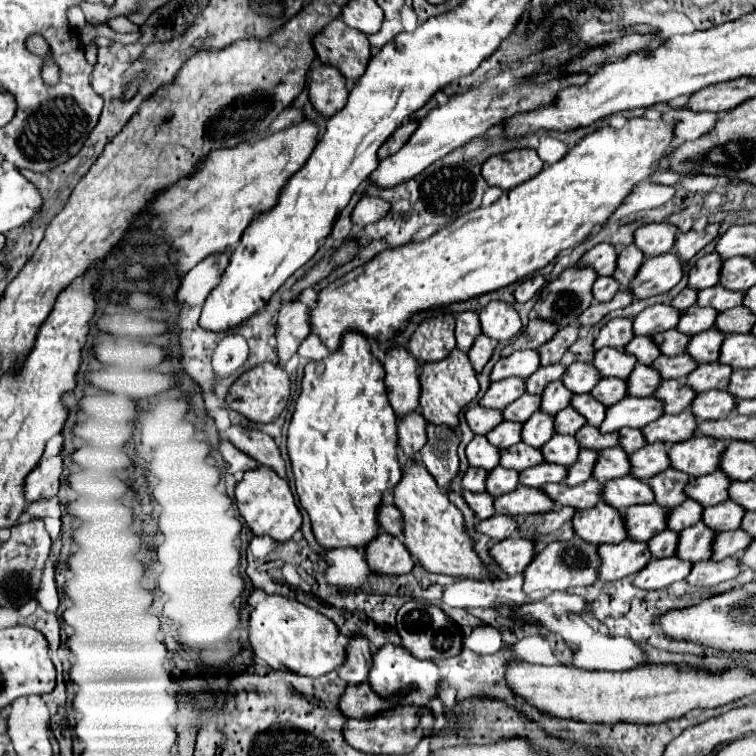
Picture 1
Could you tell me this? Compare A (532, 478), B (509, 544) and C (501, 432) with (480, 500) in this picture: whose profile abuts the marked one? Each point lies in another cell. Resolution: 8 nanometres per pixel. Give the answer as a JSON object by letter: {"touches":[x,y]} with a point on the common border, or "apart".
{"A":"apart","B":"apart","C":"apart"}

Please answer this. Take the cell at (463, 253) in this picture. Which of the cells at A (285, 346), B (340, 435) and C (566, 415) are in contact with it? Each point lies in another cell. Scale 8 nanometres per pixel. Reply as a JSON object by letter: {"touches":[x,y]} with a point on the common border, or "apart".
{"A":{"touches":[308,321]},"B":{"touches":[345,332]},"C":"apart"}

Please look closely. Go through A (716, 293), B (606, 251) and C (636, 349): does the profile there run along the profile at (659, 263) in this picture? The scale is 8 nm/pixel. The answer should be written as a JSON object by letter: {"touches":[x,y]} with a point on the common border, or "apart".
{"A":"apart","B":"apart","C":"apart"}

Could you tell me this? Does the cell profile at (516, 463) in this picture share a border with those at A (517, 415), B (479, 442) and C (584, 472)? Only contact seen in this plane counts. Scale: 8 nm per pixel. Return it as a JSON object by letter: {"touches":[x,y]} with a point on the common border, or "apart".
{"A":"apart","B":{"touches":[499,456]},"C":"apart"}

